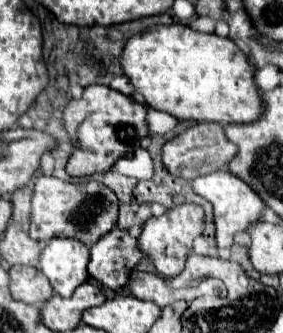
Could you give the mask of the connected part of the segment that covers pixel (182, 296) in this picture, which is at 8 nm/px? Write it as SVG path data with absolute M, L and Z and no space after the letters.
M133 270L129 274L129 282L127 282L127 288L131 290L131 294L139 300L149 300L149 302L155 302L157 306L167 306L175 300L191 300L195 296L203 296L207 294L211 284L209 280L207 282L201 282L197 288L185 288L185 290L173 290L169 288L167 280L157 276L157 274L151 274L151 272L139 272L139 270Z

